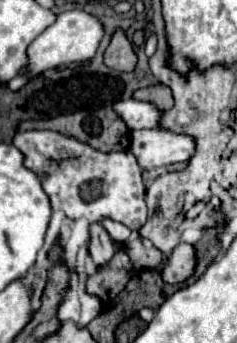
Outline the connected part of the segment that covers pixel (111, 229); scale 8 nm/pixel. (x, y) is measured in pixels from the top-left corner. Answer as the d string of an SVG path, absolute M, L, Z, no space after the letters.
M104 219L101 223L114 241L126 241L131 235L131 230L119 222Z

